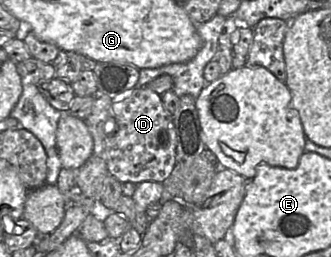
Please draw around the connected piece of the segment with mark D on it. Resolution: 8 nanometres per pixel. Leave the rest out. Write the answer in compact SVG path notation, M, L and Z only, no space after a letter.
M136 86L113 100L112 111L118 129L106 136L103 152L109 174L121 183L166 180L176 164L177 133L161 95L147 86Z

